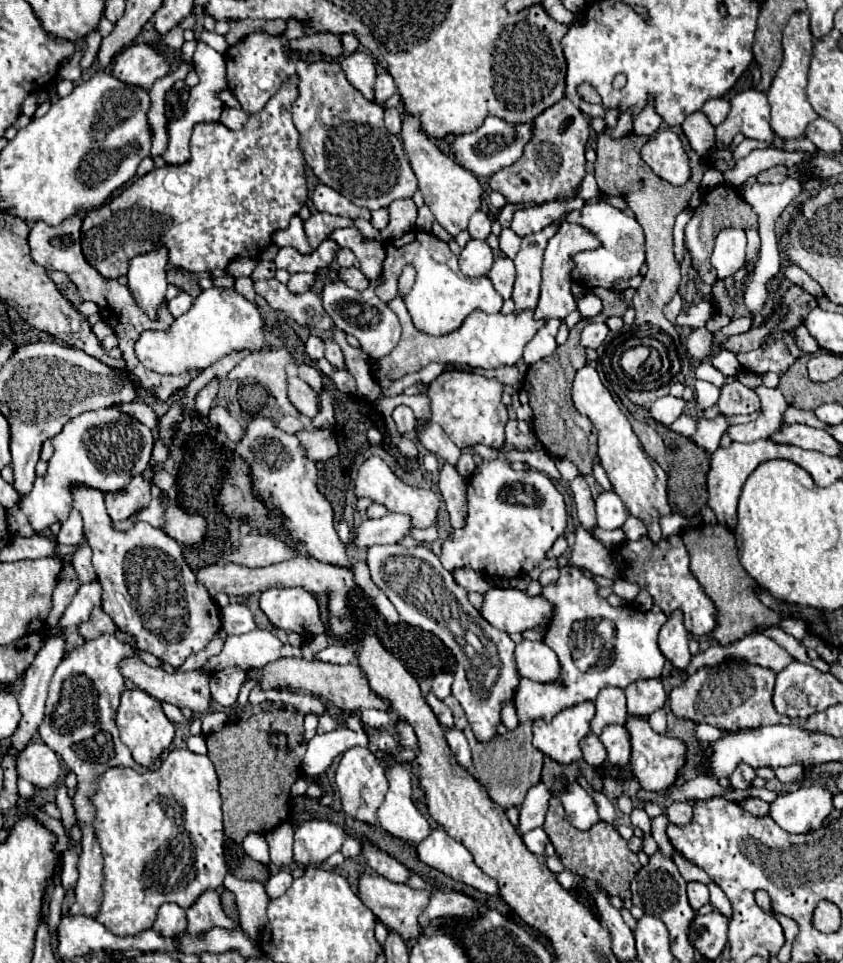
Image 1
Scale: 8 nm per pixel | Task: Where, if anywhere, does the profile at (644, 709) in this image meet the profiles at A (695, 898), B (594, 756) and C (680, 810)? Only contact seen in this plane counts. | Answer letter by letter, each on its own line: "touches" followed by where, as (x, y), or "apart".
A: apart
B: apart
C: apart

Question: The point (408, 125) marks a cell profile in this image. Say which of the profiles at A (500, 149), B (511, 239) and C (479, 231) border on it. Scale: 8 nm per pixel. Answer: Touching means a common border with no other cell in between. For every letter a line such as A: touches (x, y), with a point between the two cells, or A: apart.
A: touches (461, 165)
B: apart
C: touches (470, 217)

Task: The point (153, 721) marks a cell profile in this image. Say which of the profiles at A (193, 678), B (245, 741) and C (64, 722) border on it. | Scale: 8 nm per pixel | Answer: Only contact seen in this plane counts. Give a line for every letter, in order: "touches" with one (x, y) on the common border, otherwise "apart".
A: touches (145, 692)
B: apart
C: touches (119, 732)

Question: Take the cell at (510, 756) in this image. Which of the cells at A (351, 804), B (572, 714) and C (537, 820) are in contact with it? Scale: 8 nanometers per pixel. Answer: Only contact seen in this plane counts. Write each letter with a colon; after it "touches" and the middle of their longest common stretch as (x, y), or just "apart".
A: apart
B: touches (533, 744)
C: touches (527, 792)

